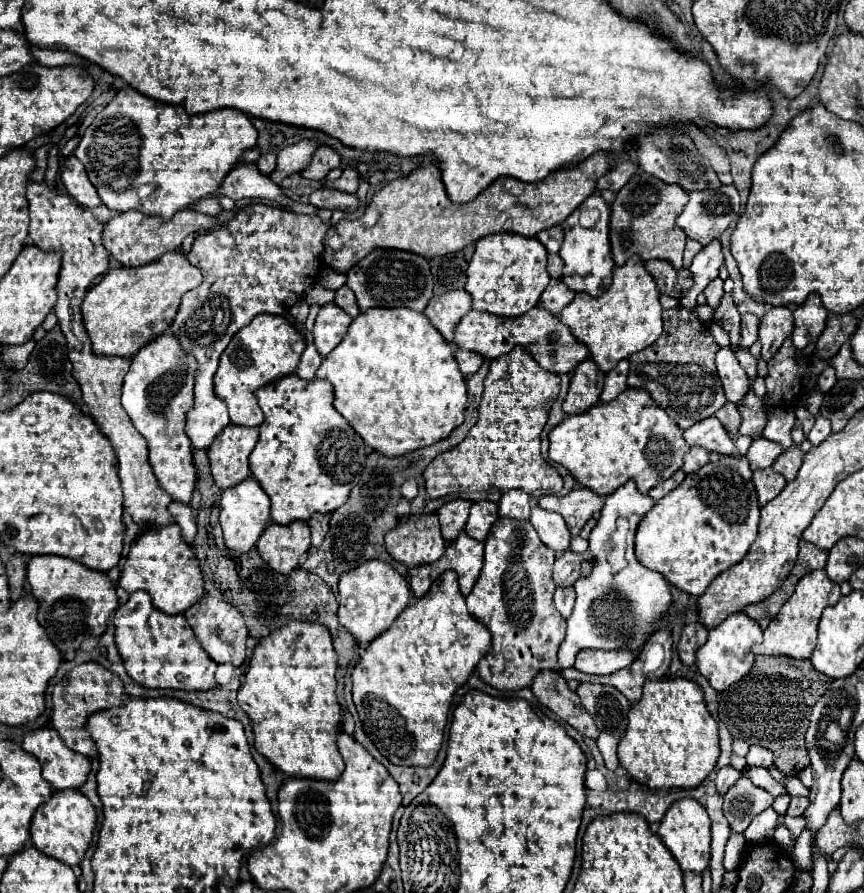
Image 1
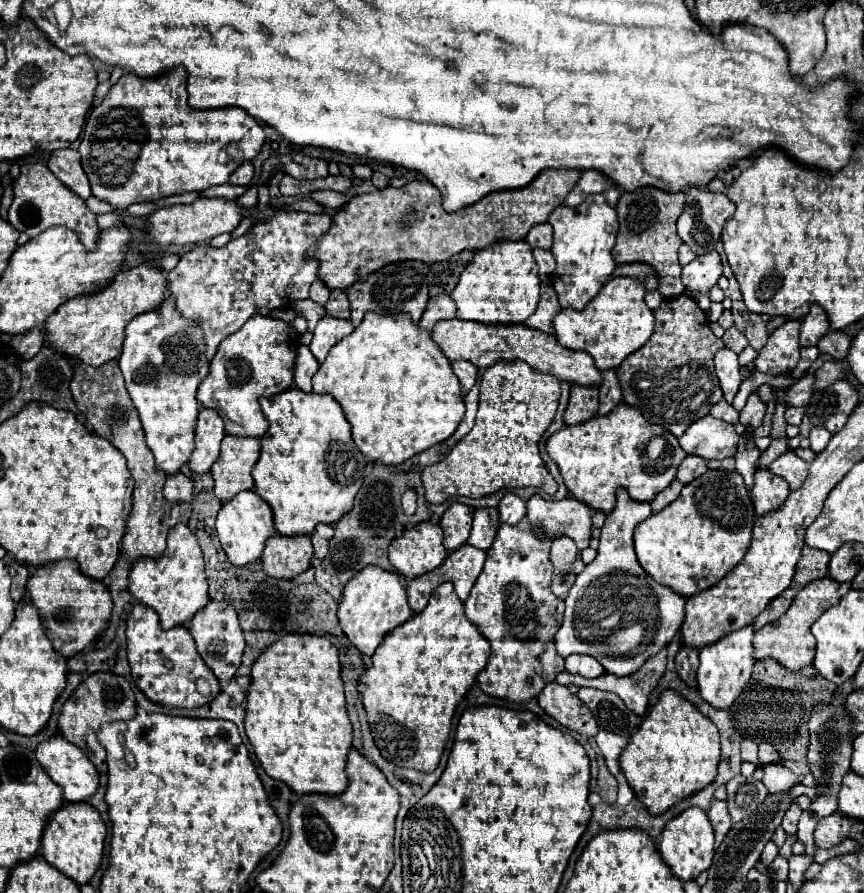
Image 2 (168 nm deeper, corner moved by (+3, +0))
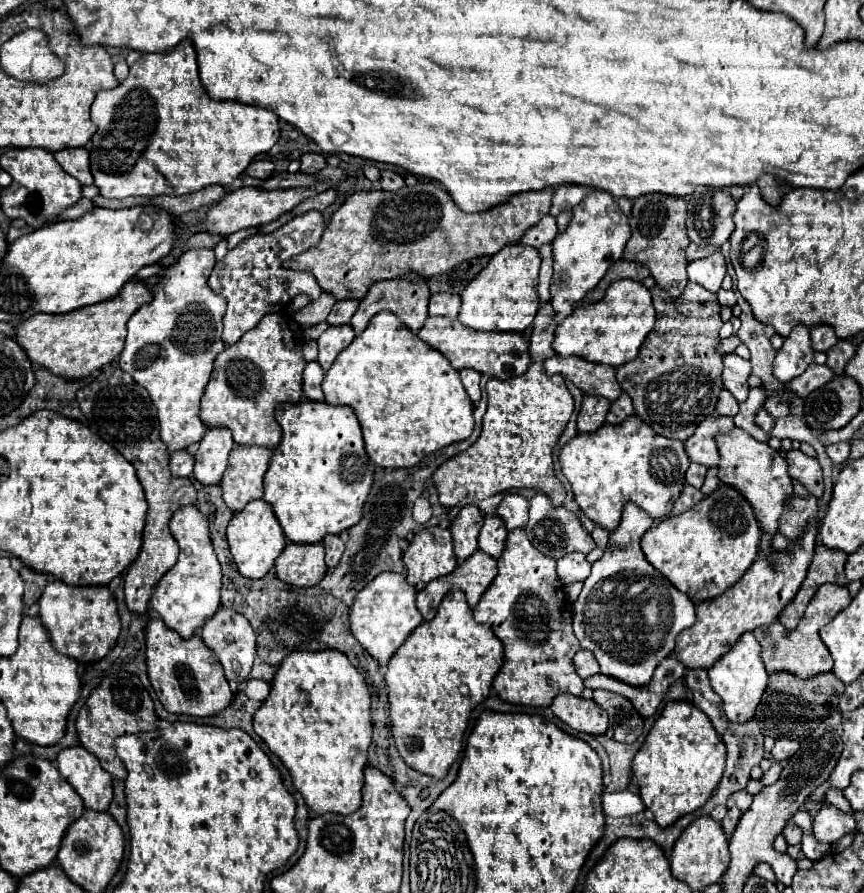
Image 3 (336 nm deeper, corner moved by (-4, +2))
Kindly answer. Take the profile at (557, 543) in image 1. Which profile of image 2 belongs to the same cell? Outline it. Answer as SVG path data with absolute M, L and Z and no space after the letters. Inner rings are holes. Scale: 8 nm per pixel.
M557 537L557 539L553 539L551 561L553 561L555 571L559 571L559 573L573 571L573 573L579 575L586 566L577 561L577 547L575 547L575 543L571 543L569 537Z

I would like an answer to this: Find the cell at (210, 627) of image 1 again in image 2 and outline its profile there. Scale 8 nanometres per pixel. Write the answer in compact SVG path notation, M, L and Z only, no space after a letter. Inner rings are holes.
M209 601L203 609L195 613L195 617L189 621L189 631L197 643L197 651L203 657L203 661L213 669L215 677L225 683L235 677L239 665L241 665L241 655L245 649L245 639L243 631L239 627L237 611L229 603L215 603Z

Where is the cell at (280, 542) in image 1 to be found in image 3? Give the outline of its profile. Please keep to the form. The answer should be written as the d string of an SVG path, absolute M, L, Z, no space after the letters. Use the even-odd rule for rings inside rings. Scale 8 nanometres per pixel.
M288 543L276 561L276 575L294 589L314 587L326 573L322 545Z

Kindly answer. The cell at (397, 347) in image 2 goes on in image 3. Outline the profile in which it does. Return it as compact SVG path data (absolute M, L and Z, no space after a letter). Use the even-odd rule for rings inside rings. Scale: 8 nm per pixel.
M378 313L366 331L336 357L334 365L324 375L322 391L328 405L348 405L354 409L364 433L366 453L378 467L384 469L414 467L426 455L468 439L474 429L474 405L462 389L460 373L454 371L442 353L430 349L416 333L410 333L410 329L400 325L398 317L392 313Z

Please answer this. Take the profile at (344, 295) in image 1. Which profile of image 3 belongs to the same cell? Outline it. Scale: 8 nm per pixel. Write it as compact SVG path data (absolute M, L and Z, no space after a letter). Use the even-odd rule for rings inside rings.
M344 299L344 301L336 301L336 305L332 307L326 323L332 325L332 327L338 327L338 325L348 325L354 311L358 309L358 301L354 299Z

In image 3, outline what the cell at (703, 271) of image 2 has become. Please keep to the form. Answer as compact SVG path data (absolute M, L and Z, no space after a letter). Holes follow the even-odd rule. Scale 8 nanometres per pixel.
M720 251L712 253L710 257L688 263L688 279L702 285L708 291L716 293L722 285L724 275L726 275L726 263L724 263L724 255Z

